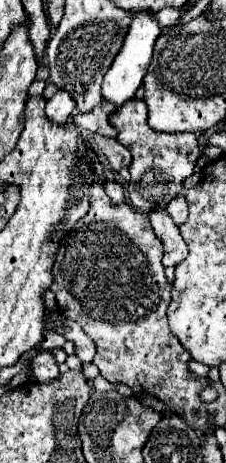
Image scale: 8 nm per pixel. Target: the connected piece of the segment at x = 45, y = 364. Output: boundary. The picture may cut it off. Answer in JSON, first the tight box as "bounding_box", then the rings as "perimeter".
{"bounding_box":[32,351,60,383],"perimeter":[[[40,351],[34,359],[32,359],[32,367],[34,367],[34,377],[38,379],[38,383],[48,383],[48,381],[54,381],[60,371],[58,371],[58,365],[52,357],[50,351]]]}

